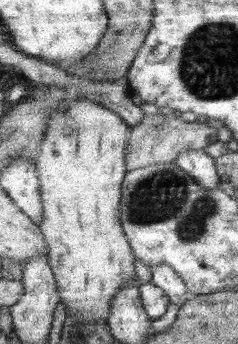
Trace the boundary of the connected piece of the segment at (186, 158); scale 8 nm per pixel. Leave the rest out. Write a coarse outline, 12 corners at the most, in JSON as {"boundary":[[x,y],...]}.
{"boundary":[[205,149],[184,151],[175,160],[205,189],[220,187],[216,159]]}

